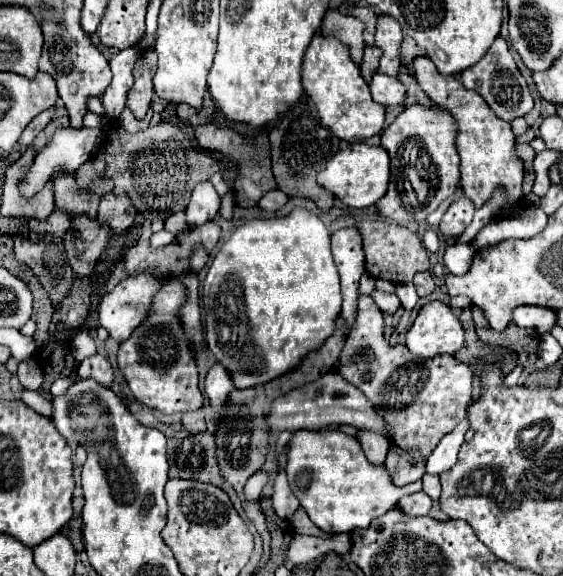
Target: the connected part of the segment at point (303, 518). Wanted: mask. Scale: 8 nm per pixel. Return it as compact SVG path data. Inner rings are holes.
M300 507L294 515L292 515L292 519L290 519L290 523L292 523L292 527L294 527L294 531L296 533L304 533L304 535L316 535L316 537L326 537L326 533L322 533L310 519L308 519L308 515L306 515L306 511Z

